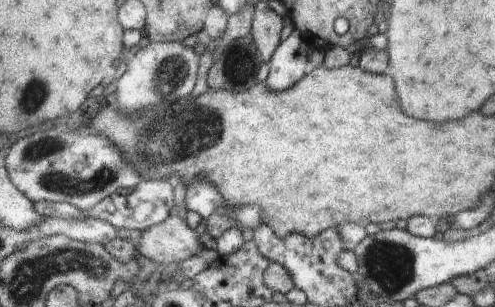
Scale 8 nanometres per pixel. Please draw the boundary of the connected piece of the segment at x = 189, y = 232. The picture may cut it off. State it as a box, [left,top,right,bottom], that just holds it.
[138,214,205,265]

